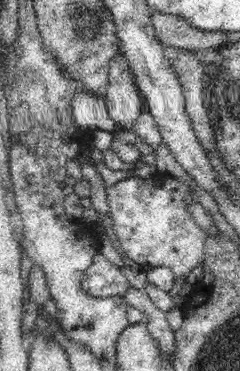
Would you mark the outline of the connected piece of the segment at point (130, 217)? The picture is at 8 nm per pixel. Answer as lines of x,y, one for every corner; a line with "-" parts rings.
155,173
148,179
139,178
139,176
124,178
114,185
106,187
105,193
109,205
108,215
113,222
115,237
121,245
121,251
129,259
142,267
167,267
171,269
176,278
187,277
195,267
203,264
206,257
204,243
209,236
187,214
185,205
188,201
186,198
192,195
198,201
198,195
194,195
186,183
181,183
169,175

